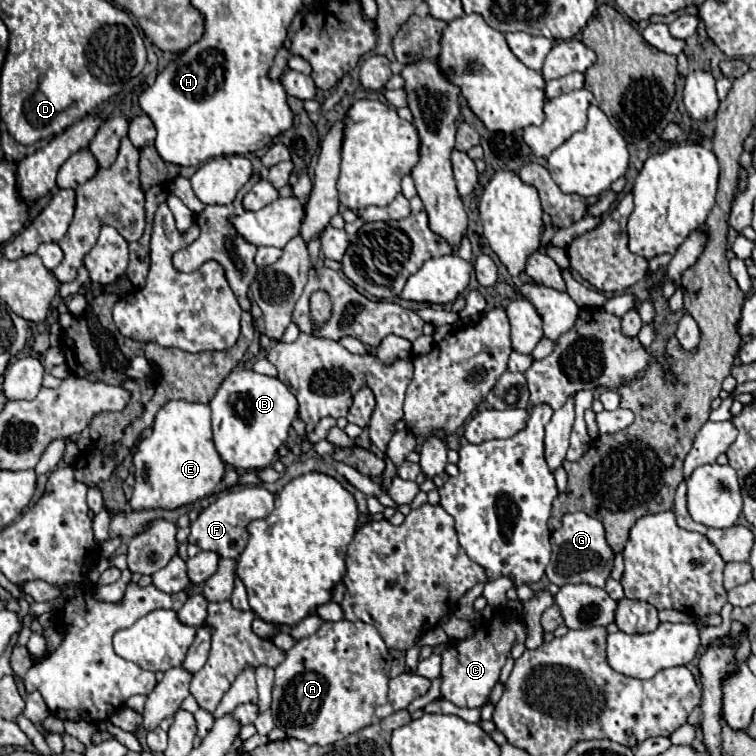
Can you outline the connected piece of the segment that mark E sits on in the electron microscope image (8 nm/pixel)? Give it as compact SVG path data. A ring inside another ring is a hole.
M184 399L168 401L154 419L152 433L138 441L134 455L134 493L130 499L132 509L176 509L208 497L222 481L226 463L218 455L212 429L210 407L204 403L190 403Z

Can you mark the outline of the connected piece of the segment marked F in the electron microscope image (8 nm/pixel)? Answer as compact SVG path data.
M262 485L228 491L220 495L214 503L210 503L206 509L200 511L198 519L190 525L192 531L188 535L188 543L194 543L204 551L216 551L220 553L220 557L236 559L246 549L246 543L248 543L246 525L254 519L268 517L272 509L274 509L274 495L268 489L264 489Z

